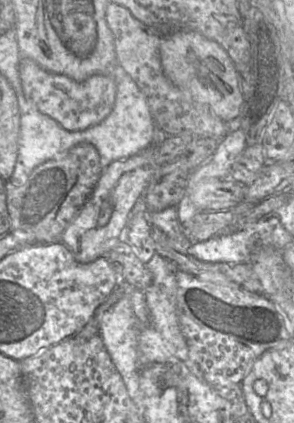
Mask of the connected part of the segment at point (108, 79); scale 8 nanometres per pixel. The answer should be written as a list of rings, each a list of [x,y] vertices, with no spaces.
[[[21,57],[19,76],[24,96],[30,99],[37,109],[54,119],[68,131],[79,131],[97,125],[112,111],[116,85],[111,74],[95,74],[83,81],[75,81],[65,75],[51,73],[33,60]]]

